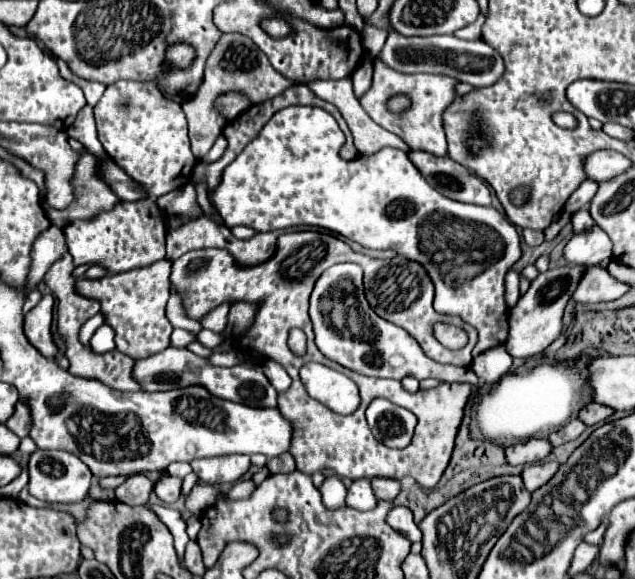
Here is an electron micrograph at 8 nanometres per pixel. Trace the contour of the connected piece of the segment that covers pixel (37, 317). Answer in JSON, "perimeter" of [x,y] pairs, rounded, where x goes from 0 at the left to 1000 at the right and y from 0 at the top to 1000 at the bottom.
{"perimeter":[[[71,508],[65,515],[65,522],[39,542],[39,580],[71,618],[87,622],[99,611],[96,611],[93,598],[87,594],[83,573],[80,573],[83,525],[87,525],[87,515],[80,508]]]}

